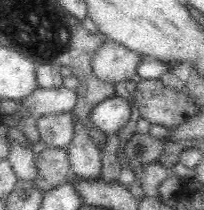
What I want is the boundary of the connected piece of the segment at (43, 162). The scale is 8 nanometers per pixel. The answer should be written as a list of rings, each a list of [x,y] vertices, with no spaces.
[[[46,147],[36,155],[38,173],[31,180],[43,192],[56,188],[70,177],[71,165],[66,147]]]

